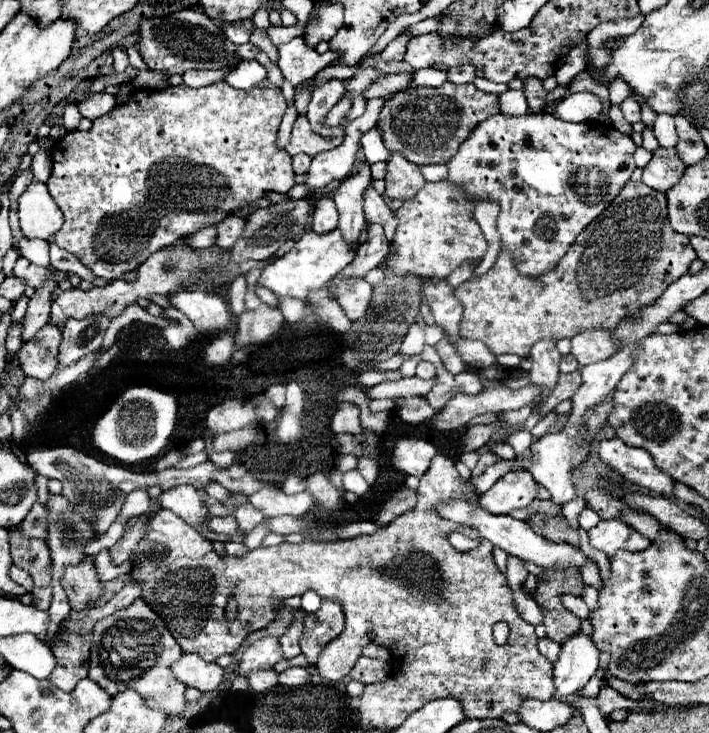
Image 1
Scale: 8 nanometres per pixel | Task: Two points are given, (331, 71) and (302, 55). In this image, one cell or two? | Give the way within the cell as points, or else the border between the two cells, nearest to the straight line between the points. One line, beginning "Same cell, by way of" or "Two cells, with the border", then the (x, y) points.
Two cells, with the border (312, 82), (313, 79), (316, 77), (316, 74), (318, 74), (318, 72), (321, 72), (324, 68), (326, 68), (326, 66), (330, 65)

